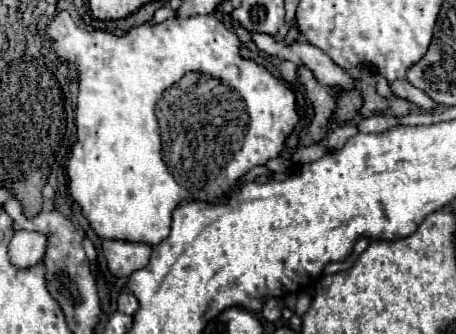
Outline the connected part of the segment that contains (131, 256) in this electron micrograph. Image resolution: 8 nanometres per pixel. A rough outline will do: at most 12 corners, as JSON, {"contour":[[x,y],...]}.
{"contour":[[103,240],[113,276],[129,276],[151,256],[147,244]]}

